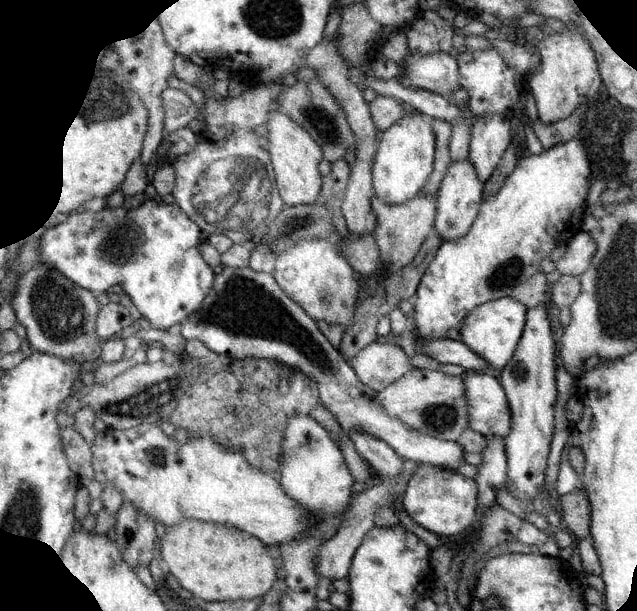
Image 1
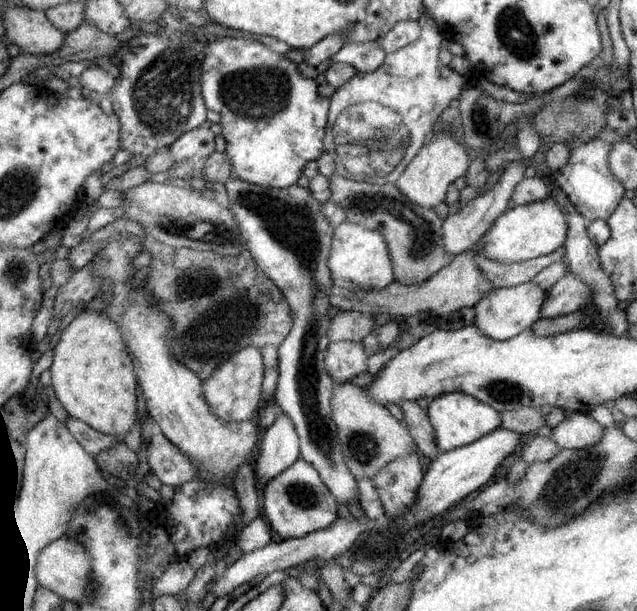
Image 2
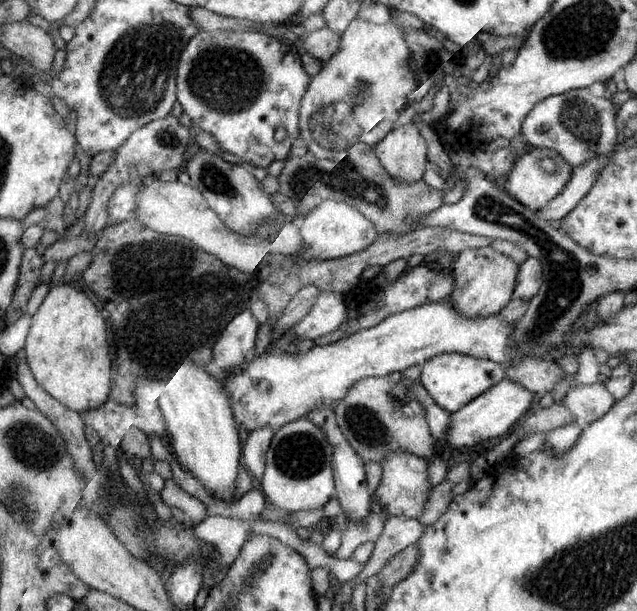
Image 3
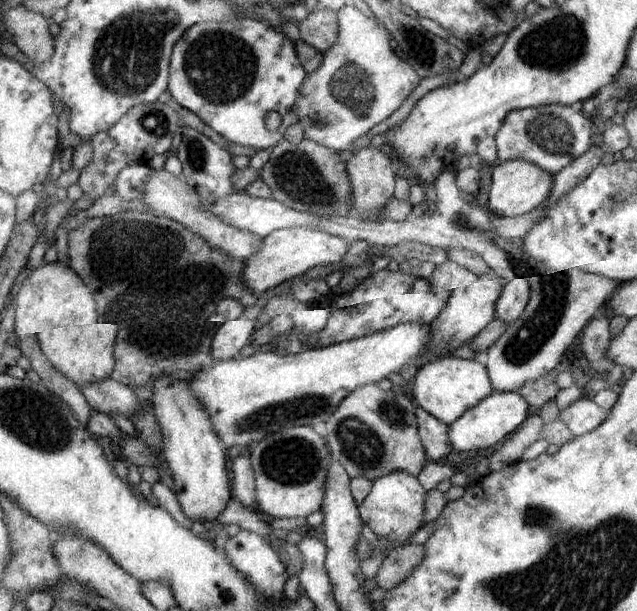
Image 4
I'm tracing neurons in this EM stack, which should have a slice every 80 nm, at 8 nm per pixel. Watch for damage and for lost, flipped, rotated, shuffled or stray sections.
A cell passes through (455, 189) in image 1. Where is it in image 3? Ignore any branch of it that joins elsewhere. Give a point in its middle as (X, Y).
(486, 280)

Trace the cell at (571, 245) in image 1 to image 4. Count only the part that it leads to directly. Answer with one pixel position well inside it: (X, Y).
(584, 415)

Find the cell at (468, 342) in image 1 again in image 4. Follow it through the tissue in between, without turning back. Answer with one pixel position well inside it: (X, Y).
(444, 388)

